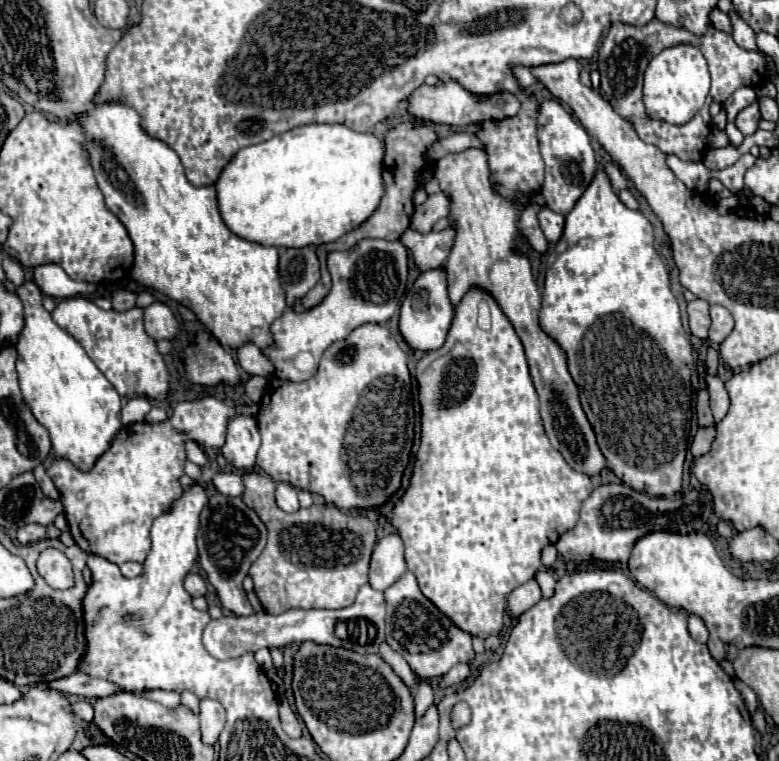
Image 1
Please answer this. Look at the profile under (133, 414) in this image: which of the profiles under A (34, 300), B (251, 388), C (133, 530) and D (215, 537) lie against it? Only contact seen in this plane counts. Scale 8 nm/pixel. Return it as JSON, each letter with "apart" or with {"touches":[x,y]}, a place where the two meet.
{"A":{"touches":[120,412]},"B":"apart","C":{"touches":[133,423]},"D":"apart"}

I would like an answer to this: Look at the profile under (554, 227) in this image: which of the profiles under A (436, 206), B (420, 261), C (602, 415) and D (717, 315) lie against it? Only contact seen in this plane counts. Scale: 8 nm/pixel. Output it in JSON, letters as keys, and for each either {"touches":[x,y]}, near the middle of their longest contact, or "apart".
{"A":"apart","B":"apart","C":{"touches":[563,229]},"D":"apart"}

